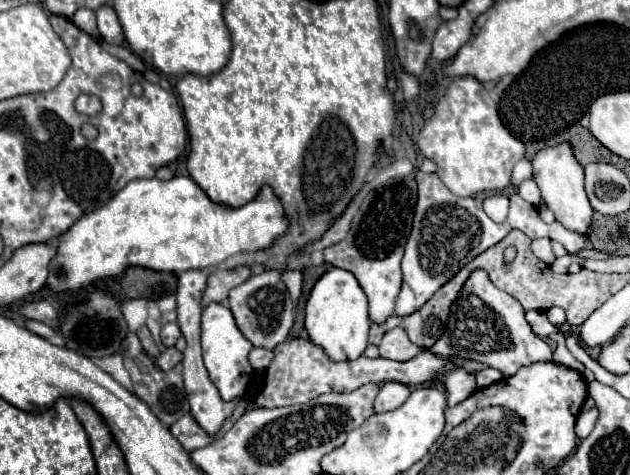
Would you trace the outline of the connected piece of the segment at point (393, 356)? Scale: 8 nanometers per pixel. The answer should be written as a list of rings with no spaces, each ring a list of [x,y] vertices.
[[[395,328],[387,332],[379,344],[381,358],[389,358],[395,362],[407,362],[415,358],[419,352],[425,352],[425,348],[419,348],[417,344],[411,344],[407,338],[407,332],[403,328]]]

